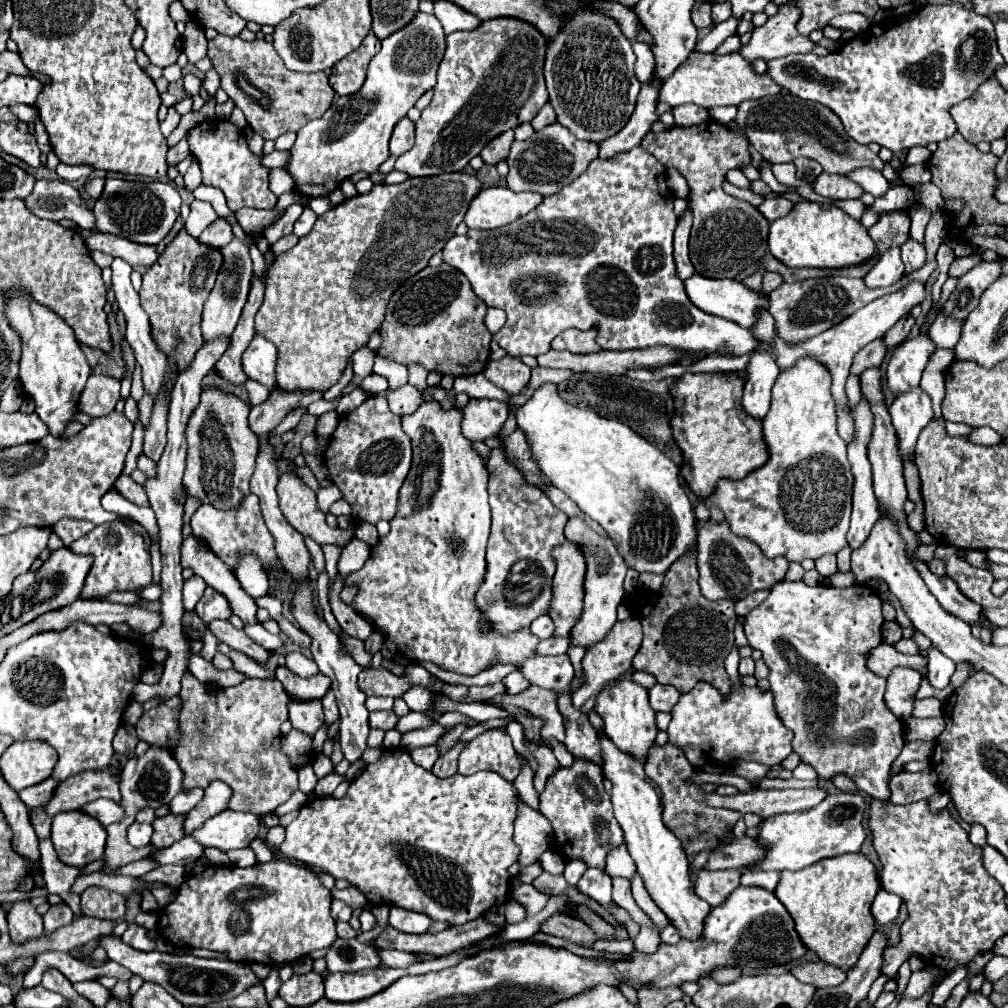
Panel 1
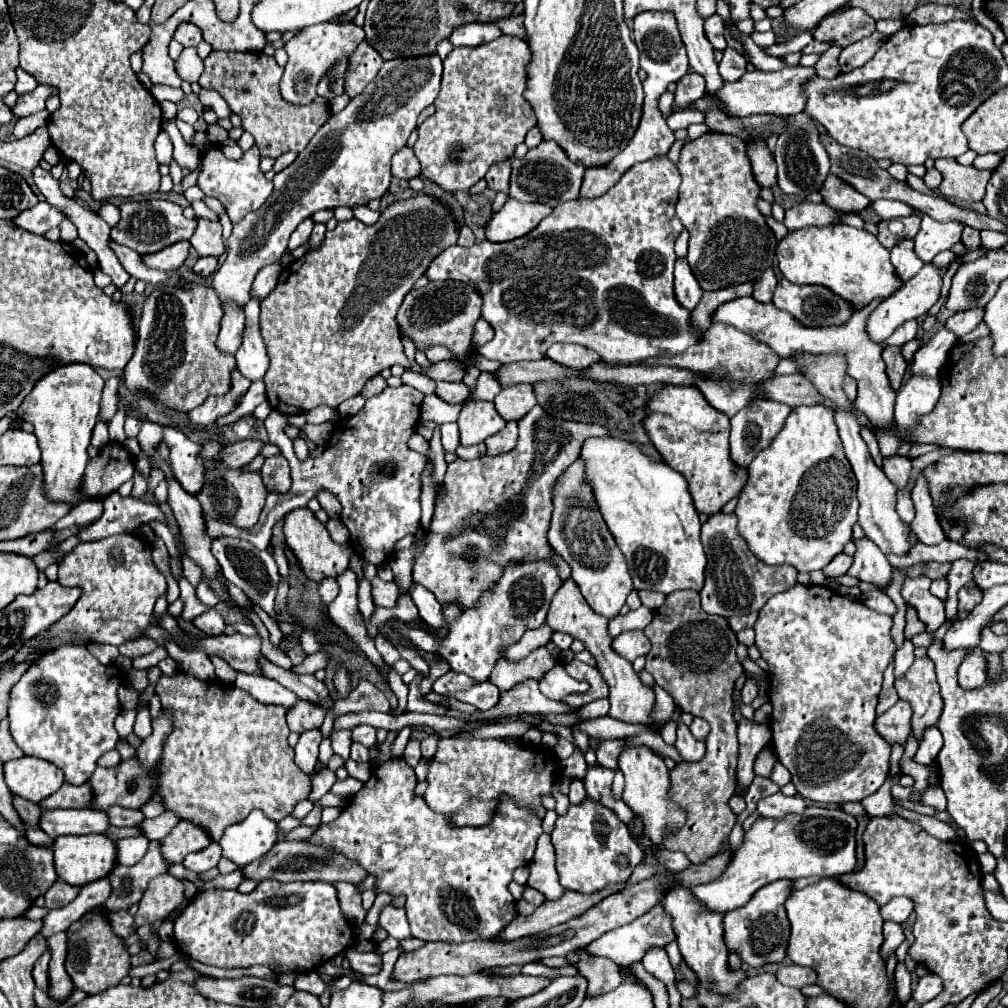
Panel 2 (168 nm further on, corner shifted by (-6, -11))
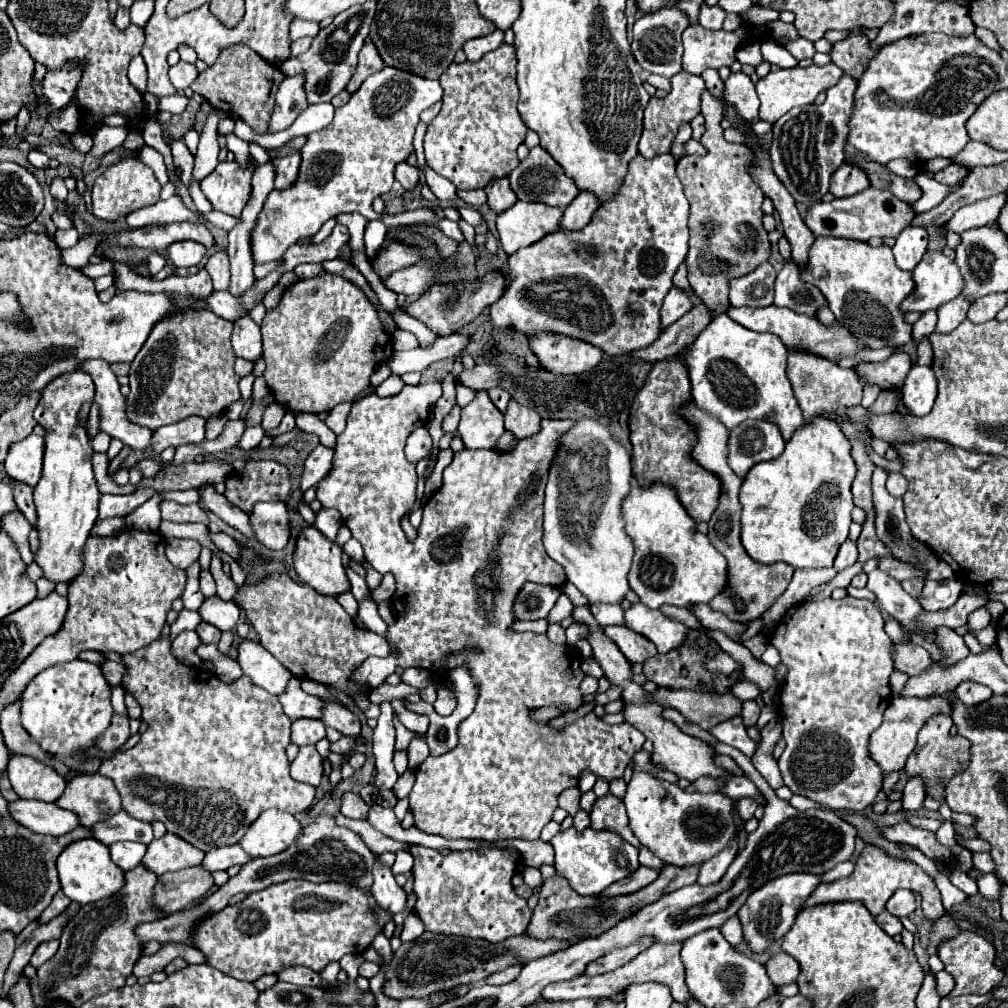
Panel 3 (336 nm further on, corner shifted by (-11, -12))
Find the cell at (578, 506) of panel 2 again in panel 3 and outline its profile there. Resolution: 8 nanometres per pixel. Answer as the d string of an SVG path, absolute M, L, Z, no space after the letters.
M580 418L576 428L564 438L564 448L560 448L556 460L552 460L550 478L546 484L544 500L544 548L552 560L556 560L566 570L568 582L572 582L586 598L588 604L622 604L626 592L630 592L628 570L632 564L632 540L624 532L624 522L620 520L620 502L628 494L628 484L632 476L632 462L624 446L620 446L604 426L596 420Z

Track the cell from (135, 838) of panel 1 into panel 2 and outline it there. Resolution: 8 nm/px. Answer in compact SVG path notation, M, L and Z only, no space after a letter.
M137 835L137 837L115 841L115 847L117 847L117 863L119 865L135 865L147 853L149 841L143 839L143 835Z

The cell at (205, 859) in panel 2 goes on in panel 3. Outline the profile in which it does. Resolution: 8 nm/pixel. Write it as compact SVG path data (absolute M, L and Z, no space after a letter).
M234 844L234 846L220 846L220 848L212 848L206 856L204 862L200 864L206 872L214 872L214 870L228 870L234 864L246 864L250 860L250 856L244 854L244 850Z

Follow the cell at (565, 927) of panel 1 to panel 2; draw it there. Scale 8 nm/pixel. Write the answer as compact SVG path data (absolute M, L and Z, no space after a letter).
M585 955L581 957L579 969L583 975L587 975L587 981L589 981L587 995L603 995L607 991L615 991L615 987L619 987L623 981L619 975L619 967L603 957L589 959Z

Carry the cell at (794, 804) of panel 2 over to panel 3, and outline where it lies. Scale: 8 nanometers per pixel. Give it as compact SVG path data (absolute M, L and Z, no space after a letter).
M736 776L732 780L732 784L728 784L728 788L724 790L726 796L730 796L732 800L738 800L738 798L752 798L758 802L758 806L764 806L762 804L762 792L752 784L752 780L748 780L746 776Z

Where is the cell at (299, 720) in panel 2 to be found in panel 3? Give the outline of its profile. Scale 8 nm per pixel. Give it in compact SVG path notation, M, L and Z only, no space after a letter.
M300 718L292 722L292 742L298 746L316 744L318 740L326 738L326 728L320 724L318 718Z

